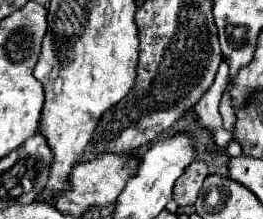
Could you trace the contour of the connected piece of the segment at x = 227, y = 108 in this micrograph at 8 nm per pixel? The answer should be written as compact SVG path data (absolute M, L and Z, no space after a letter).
M231 82L227 84L227 90L223 92L223 100L219 104L219 112L223 116L223 126L229 128L229 130L233 130L233 108L229 104L229 86L231 86Z

